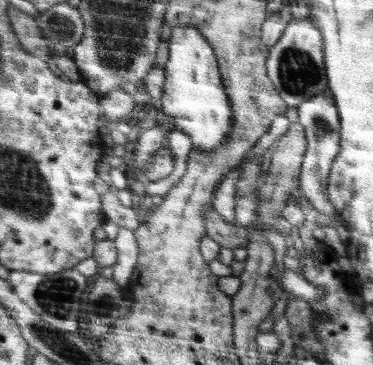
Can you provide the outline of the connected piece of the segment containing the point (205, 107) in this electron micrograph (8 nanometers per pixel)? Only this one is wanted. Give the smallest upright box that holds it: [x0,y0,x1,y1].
[162,26,233,153]

